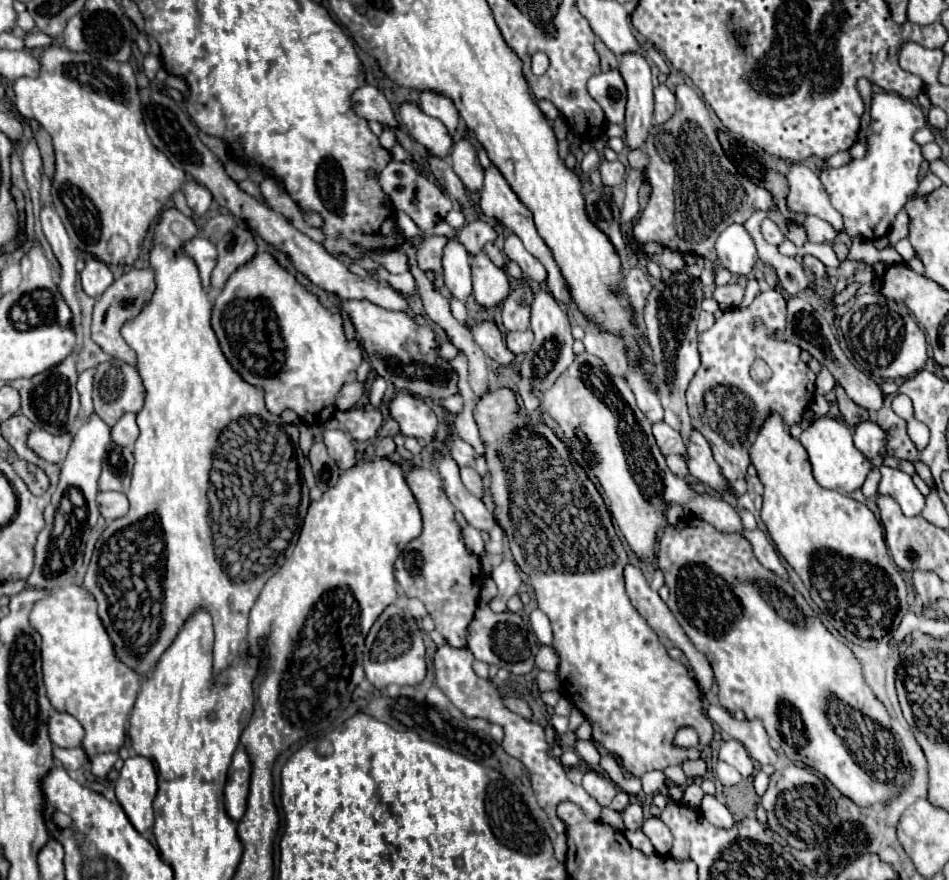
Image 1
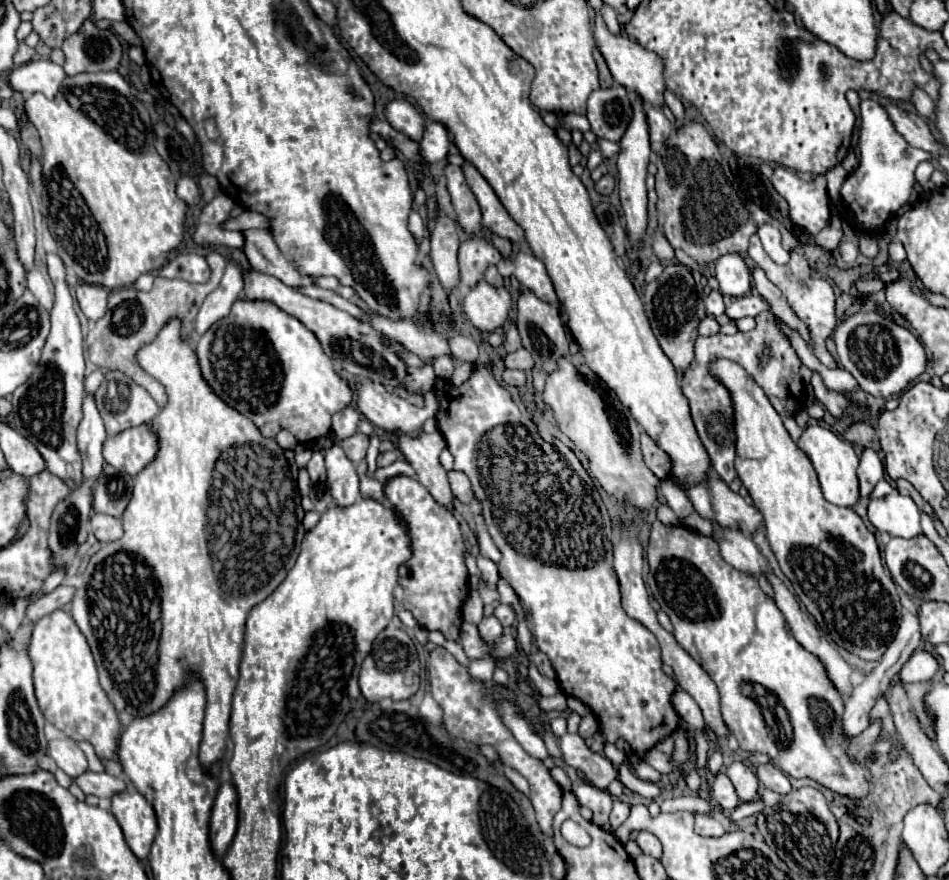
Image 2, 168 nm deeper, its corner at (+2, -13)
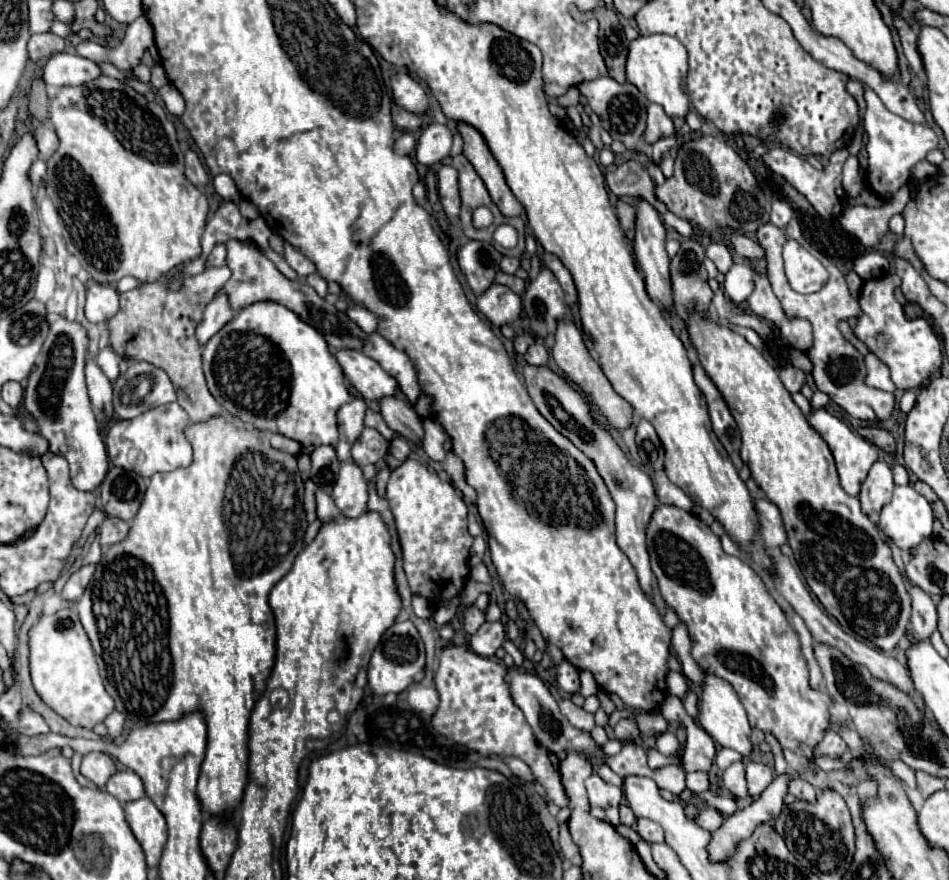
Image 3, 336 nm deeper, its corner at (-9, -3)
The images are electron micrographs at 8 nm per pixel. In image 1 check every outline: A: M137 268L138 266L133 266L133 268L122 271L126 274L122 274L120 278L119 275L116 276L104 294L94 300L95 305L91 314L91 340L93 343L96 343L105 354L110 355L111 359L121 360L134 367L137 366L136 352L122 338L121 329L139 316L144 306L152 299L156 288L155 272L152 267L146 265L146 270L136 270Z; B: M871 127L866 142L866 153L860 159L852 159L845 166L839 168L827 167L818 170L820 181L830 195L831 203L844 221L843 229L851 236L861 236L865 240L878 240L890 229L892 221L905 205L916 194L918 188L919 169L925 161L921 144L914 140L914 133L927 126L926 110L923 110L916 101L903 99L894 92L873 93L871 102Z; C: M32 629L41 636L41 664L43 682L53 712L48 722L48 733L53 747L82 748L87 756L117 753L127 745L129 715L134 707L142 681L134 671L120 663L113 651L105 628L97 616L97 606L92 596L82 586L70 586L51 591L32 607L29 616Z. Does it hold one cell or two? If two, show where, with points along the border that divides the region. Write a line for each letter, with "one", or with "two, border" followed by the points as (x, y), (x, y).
A: one
B: one
C: two, border (53, 709), (69, 713), (81, 725), (84, 731), (81, 746)

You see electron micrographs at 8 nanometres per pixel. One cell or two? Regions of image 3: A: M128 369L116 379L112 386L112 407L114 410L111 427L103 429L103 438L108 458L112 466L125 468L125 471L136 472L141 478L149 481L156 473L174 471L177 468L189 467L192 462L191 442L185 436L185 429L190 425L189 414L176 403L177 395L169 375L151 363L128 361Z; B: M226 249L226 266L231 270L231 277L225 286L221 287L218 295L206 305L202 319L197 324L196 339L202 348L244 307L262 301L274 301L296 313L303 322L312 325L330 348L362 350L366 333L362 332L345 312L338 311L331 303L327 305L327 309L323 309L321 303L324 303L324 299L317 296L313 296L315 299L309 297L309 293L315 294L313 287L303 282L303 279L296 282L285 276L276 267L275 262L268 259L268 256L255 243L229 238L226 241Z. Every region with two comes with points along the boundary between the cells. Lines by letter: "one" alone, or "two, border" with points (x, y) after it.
A: two, border (175, 402), (172, 401), (154, 406), (135, 417), (116, 417), (113, 419)
B: two, border (218, 294), (222, 293), (226, 297), (228, 305), (236, 312)

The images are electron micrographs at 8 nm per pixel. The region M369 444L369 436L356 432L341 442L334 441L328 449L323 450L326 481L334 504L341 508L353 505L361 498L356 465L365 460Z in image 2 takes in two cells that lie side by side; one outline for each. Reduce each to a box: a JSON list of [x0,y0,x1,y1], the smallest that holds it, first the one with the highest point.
[[339,432,370,465],[324,442,361,508]]

